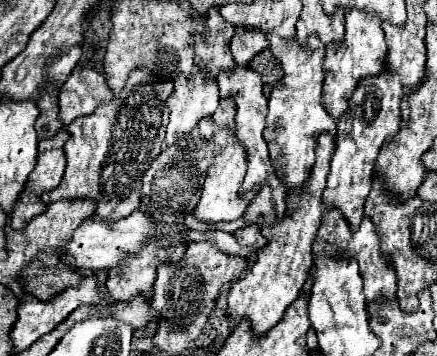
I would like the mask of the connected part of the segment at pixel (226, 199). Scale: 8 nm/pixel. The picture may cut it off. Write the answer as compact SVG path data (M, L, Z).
M223 129L217 133L217 145L219 145L217 147L219 153L213 157L213 163L207 169L201 199L193 209L193 217L197 221L205 221L205 223L233 221L233 219L241 217L245 213L249 199L253 197L253 193L241 195L241 183L243 183L245 169L247 169L247 155L245 155L245 149L241 147L241 143L237 141L237 137L229 135L229 131Z

